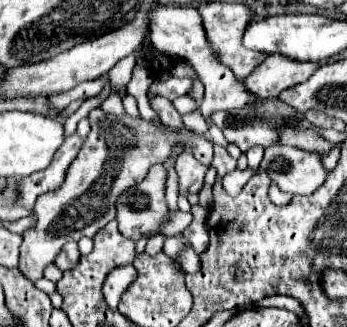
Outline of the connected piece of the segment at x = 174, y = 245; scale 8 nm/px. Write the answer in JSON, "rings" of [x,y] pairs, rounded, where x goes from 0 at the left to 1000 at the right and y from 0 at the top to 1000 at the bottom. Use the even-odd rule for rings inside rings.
{"rings":[[[510,722],[501,728],[481,728],[476,734],[476,746],[470,746],[470,765],[476,765],[476,777],[487,777],[487,786],[510,801],[510,774],[516,774],[527,758],[527,743]]]}

